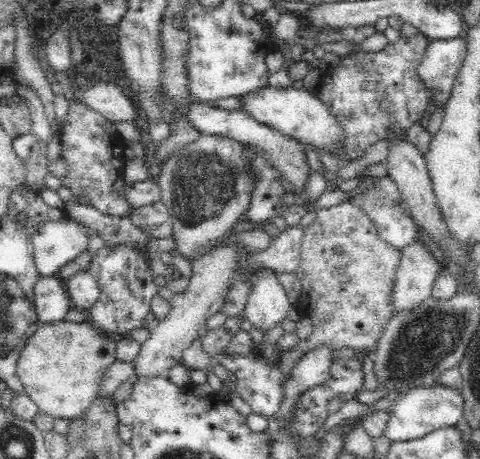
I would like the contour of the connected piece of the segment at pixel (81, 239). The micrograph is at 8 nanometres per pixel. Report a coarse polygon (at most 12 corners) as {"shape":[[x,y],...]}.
{"shape":[[67,214],[30,229],[33,259],[51,277],[88,247]]}

